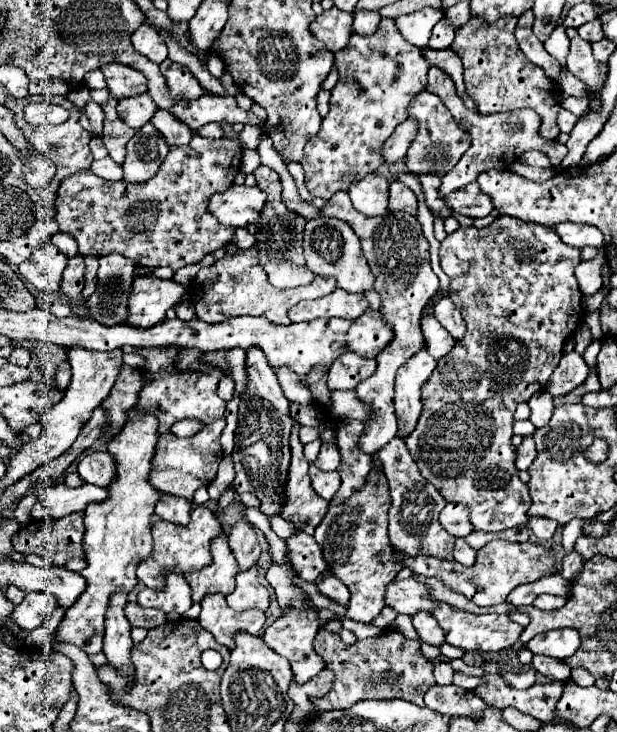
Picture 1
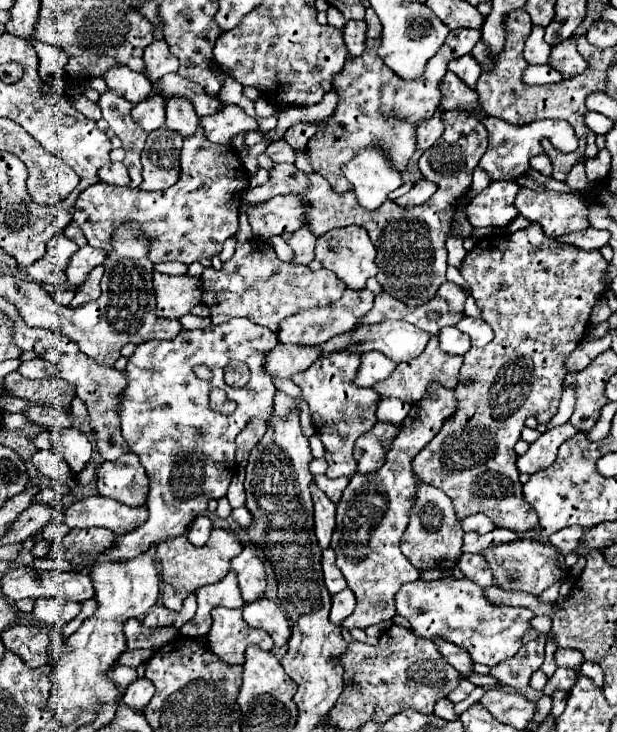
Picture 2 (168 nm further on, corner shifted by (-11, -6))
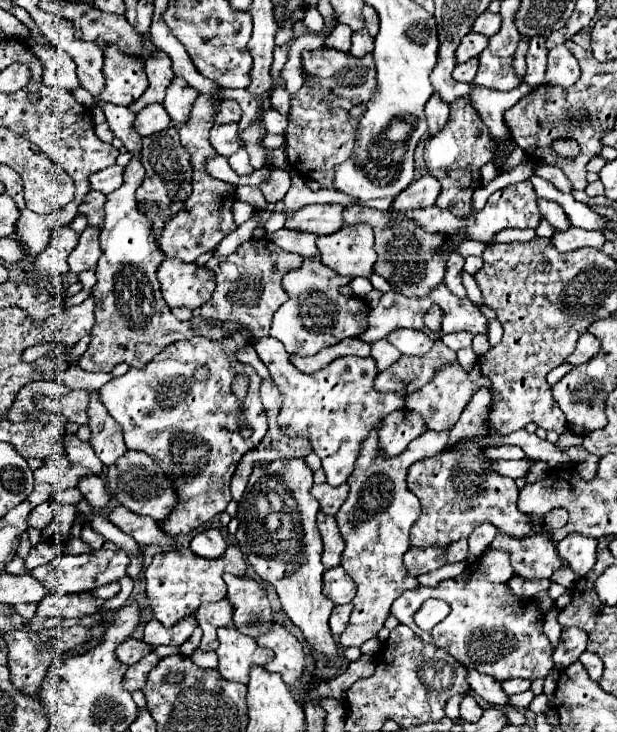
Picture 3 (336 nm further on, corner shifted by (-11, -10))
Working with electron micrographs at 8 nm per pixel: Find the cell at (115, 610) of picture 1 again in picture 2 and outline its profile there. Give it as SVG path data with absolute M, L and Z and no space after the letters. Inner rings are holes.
M137 678L125 692L123 696L123 704L127 704L131 710L143 714L145 706L149 704L151 696L153 696L155 686L151 686L151 682L147 682L147 678Z

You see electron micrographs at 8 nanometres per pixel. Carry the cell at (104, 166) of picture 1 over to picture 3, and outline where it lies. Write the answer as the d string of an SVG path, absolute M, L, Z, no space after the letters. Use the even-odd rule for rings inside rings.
M111 166L111 168L103 168L95 174L91 174L91 188L99 190L103 194L111 194L115 192L119 186L123 184L123 168L121 166Z

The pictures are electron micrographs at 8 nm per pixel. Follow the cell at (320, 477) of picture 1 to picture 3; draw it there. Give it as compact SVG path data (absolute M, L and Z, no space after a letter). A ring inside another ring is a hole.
M313 484L313 488L311 488L311 494L319 500L321 510L325 514L335 514L341 508L341 504L345 502L347 492L349 492L347 484L341 484L337 488L333 488L329 484Z

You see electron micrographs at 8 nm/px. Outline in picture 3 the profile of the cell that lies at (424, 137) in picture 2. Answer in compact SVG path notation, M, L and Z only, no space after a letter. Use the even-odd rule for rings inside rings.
M433 94L425 106L425 116L427 116L427 126L429 126L429 134L437 134L447 118L449 118L449 106L445 102L441 102L441 98L437 94Z

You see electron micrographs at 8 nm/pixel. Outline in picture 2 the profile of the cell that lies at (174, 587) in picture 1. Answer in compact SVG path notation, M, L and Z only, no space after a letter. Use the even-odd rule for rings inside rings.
M189 594L189 598L183 604L181 612L171 612L165 606L153 606L149 610L149 614L143 620L143 626L147 628L161 628L161 626L173 626L173 628L181 628L183 624L187 624L197 610L197 602L195 602L195 594Z

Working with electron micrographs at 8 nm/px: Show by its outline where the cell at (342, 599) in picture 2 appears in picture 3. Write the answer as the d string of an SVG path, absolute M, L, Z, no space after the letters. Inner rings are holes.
M341 604L341 606L333 608L331 618L329 618L329 626L331 626L333 636L339 636L347 628L347 622L351 618L351 610L353 610L351 604Z

